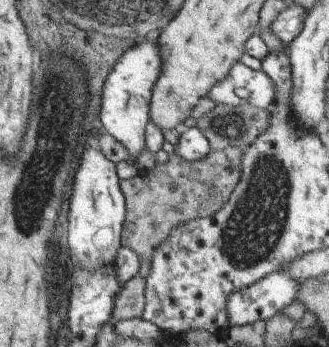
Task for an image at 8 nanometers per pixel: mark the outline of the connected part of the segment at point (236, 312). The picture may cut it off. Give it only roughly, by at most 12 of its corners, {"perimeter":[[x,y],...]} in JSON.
{"perimeter":[[286,272],[233,291],[228,322],[271,319],[294,301],[299,285]]}

